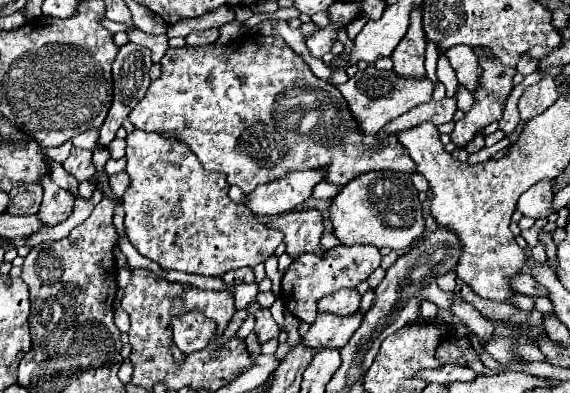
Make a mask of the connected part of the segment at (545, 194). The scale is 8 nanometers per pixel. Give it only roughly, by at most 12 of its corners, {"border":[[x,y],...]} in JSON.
{"border":[[538,181],[518,199],[516,209],[546,219],[552,209],[552,183]]}

